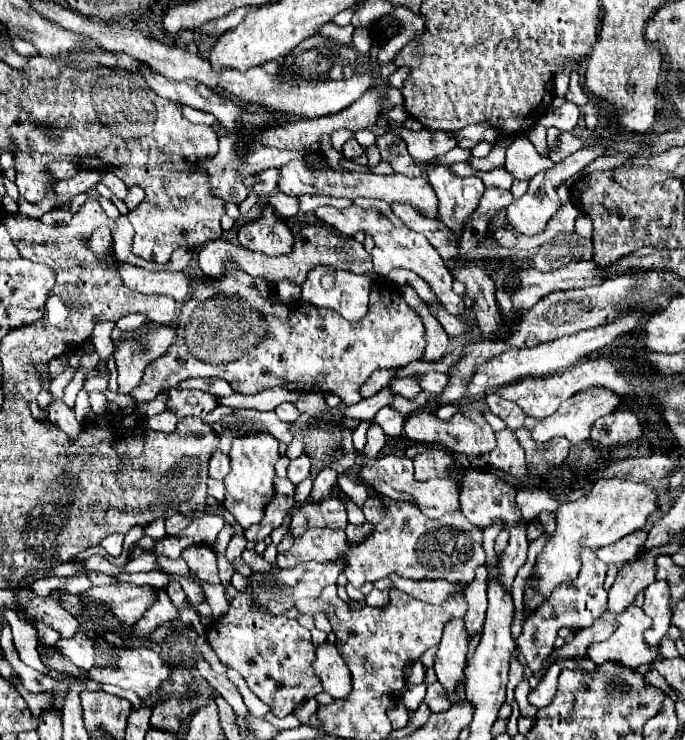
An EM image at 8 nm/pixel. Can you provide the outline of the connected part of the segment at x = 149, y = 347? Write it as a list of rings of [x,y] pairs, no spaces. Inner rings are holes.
[[[156,326],[150,332],[142,332],[130,338],[122,338],[112,352],[112,358],[116,362],[118,370],[118,394],[128,394],[132,388],[136,388],[144,376],[144,370],[150,362],[166,354],[166,350],[176,342],[176,326]]]

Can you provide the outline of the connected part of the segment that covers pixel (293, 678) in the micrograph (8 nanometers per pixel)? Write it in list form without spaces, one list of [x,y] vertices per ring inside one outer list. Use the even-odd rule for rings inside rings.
[[[248,592],[236,594],[236,598],[230,602],[230,610],[222,618],[212,620],[206,636],[216,656],[226,666],[238,670],[244,680],[248,680],[250,690],[262,702],[266,702],[272,714],[278,718],[288,716],[302,700],[314,698],[322,692],[320,678],[312,668],[316,660],[316,646],[312,644],[310,630],[286,616],[262,614],[252,604]]]

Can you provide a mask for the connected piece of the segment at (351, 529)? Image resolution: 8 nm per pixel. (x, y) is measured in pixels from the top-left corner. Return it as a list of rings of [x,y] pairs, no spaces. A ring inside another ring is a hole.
[[[348,524],[348,528],[344,530],[346,532],[346,536],[348,536],[348,540],[352,542],[352,544],[356,544],[356,542],[364,542],[364,538],[370,534],[370,530],[372,530],[372,524],[362,524],[362,526],[354,526],[354,524]]]

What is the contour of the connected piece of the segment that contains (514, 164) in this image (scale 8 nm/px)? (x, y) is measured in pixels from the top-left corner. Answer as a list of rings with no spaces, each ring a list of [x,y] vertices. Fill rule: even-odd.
[[[527,136],[514,138],[514,142],[506,148],[506,170],[514,176],[514,180],[530,180],[540,170],[552,168],[554,164],[548,158],[542,158]]]

